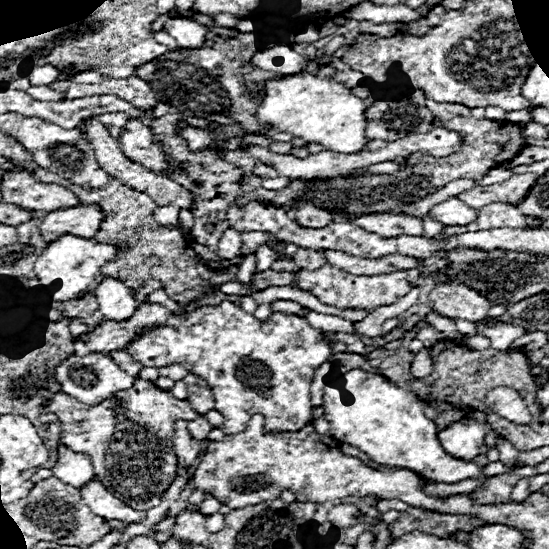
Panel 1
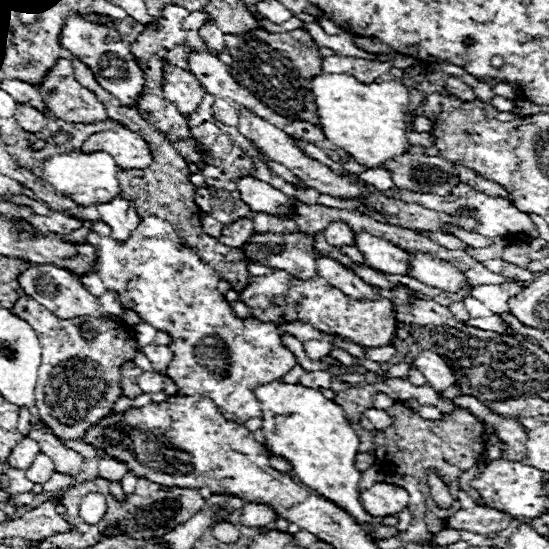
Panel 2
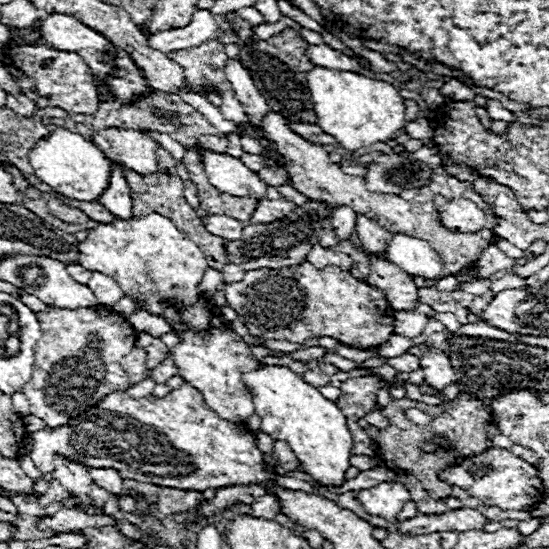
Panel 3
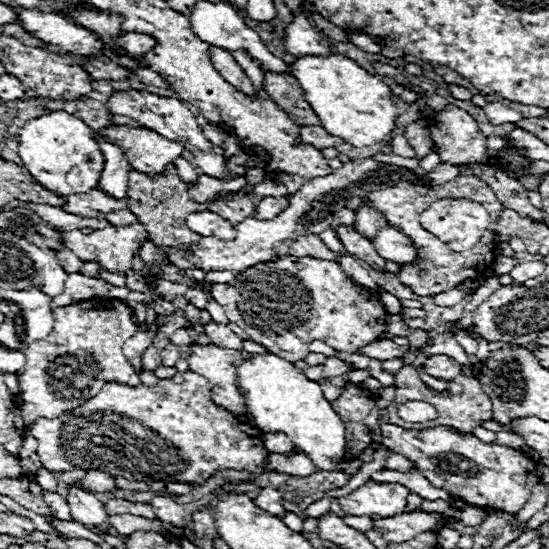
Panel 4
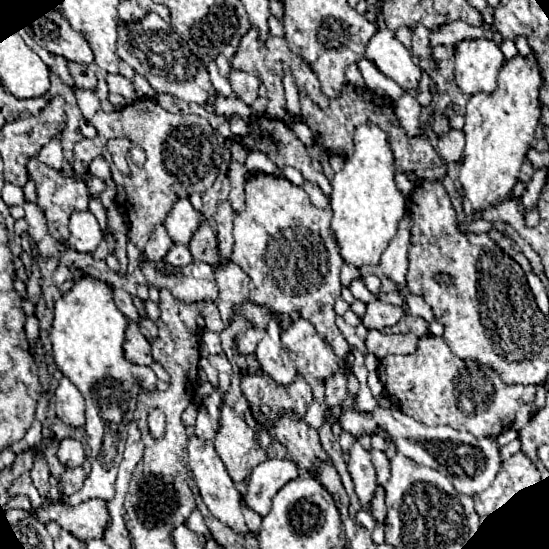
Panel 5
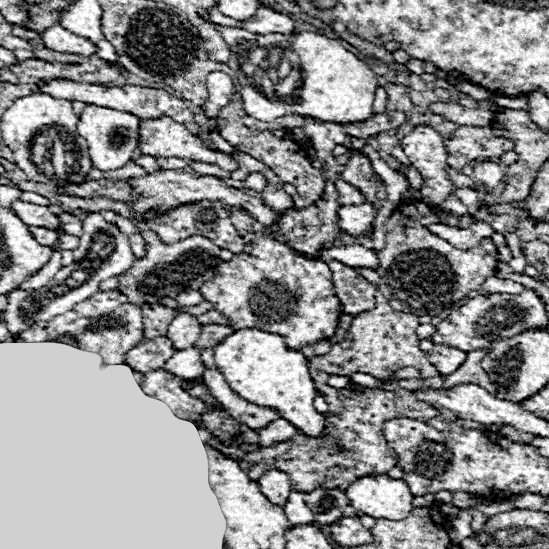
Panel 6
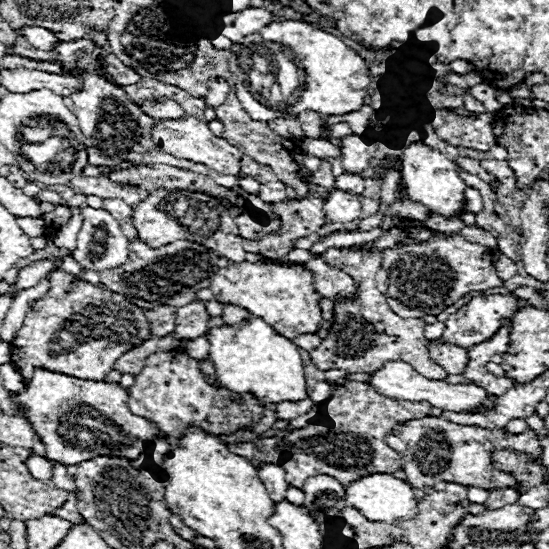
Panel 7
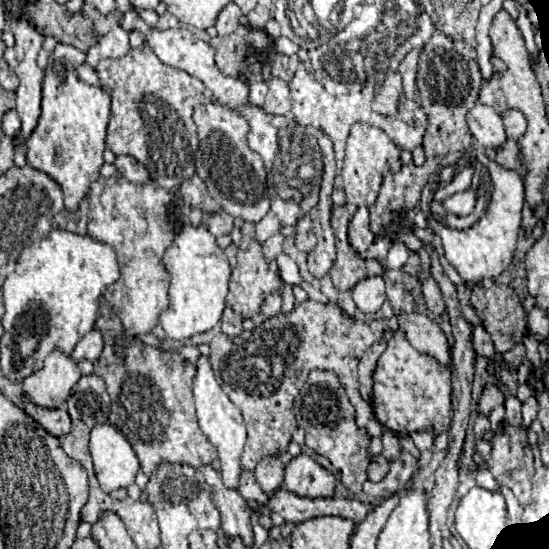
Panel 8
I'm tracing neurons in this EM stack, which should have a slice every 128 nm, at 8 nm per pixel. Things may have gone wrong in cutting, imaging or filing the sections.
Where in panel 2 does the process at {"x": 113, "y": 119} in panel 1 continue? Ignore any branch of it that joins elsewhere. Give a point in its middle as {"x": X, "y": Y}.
{"x": 178, "y": 56}

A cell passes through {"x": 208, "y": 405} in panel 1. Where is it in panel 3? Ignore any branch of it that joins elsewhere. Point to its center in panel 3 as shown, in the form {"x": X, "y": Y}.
{"x": 157, "y": 352}

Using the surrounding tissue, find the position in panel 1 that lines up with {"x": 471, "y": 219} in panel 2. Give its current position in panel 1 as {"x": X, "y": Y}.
{"x": 435, "y": 148}

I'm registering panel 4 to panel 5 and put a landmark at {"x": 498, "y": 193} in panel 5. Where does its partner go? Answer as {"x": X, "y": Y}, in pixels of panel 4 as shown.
{"x": 209, "y": 503}

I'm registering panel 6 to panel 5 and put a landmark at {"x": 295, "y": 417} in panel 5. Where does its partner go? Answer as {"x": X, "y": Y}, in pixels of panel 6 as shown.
{"x": 148, "y": 207}

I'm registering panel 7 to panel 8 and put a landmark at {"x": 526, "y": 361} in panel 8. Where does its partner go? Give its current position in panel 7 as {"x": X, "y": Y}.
{"x": 451, "y": 76}

